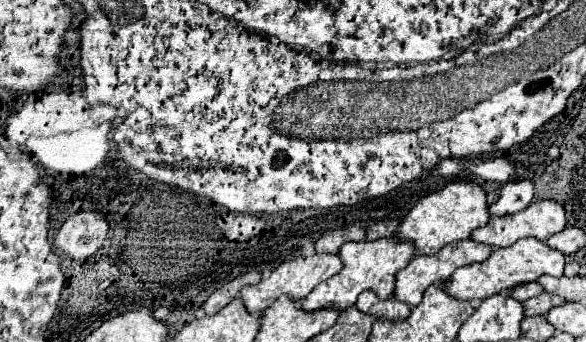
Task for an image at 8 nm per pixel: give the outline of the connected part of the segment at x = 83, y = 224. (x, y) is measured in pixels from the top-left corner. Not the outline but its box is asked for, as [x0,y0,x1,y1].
[54,211,110,259]

